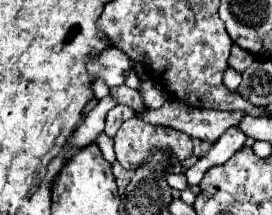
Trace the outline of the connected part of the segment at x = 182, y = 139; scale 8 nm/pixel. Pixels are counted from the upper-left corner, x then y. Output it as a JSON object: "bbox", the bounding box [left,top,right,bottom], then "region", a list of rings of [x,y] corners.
{"bbox":[114,116,194,170],"region":[[[138,116],[126,120],[118,134],[114,136],[114,150],[116,160],[128,170],[138,168],[142,162],[146,162],[152,154],[152,148],[158,146],[166,154],[174,150],[174,154],[180,160],[186,160],[192,156],[194,144],[192,138],[184,132],[172,130],[168,126],[152,126],[140,120]]]}

